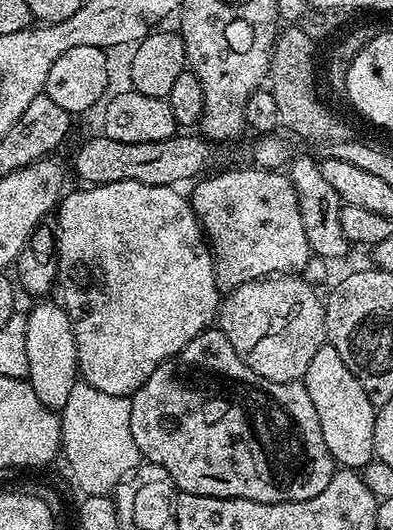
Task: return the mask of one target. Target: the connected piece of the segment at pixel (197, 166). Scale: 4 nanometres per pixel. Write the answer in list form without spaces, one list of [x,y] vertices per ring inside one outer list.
[[[105,135],[97,136],[84,142],[74,153],[74,173],[82,180],[79,182],[87,186],[135,181],[178,187],[181,186],[181,181],[193,182],[215,168],[215,146],[201,135],[175,135],[156,143],[116,143],[116,139],[108,139]]]

